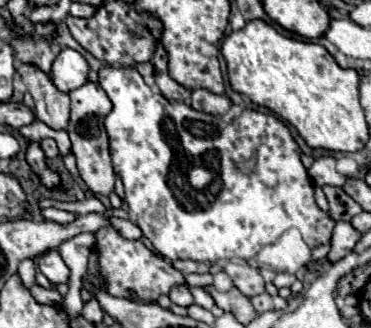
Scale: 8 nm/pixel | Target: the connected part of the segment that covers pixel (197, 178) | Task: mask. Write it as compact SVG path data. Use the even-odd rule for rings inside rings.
M104 65L98 71L98 85L106 91L106 95L112 101L112 111L106 115L104 119L104 127L110 139L110 157L112 157L112 165L116 175L122 179L124 189L126 189L126 205L128 205L128 219L140 227L142 235L146 239L150 239L150 243L154 245L154 249L174 261L174 259L192 259L192 261L204 261L204 263L216 263L216 259L252 259L264 245L272 245L278 241L278 237L290 229L296 227L302 233L302 239L306 241L308 247L316 247L316 245L326 245L330 241L332 229L334 229L334 221L330 219L330 215L326 211L322 211L316 201L314 201L314 187L312 181L308 177L308 171L304 169L302 161L300 161L300 149L296 145L296 141L292 139L288 127L274 115L268 113L260 113L260 111L244 111L240 115L240 119L234 119L234 123L224 123L220 117L202 113L202 111L194 111L190 105L180 103L180 101L168 101L162 93L152 91L142 75L136 69L122 69L122 67L110 67ZM252 155L256 155L256 167L250 173L244 173L236 167L236 163L240 161L248 161Z

